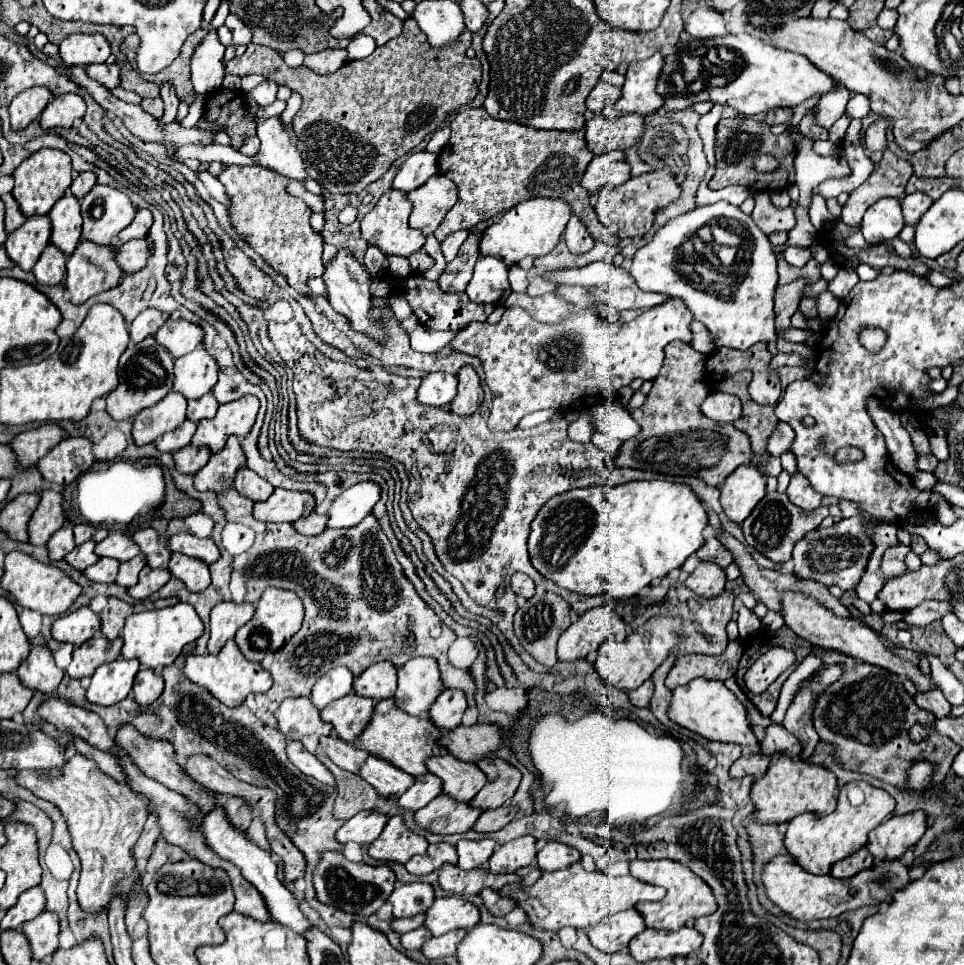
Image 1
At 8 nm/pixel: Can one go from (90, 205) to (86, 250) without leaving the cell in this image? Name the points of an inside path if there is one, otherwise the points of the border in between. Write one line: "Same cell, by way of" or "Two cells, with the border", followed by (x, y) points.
Two cells, with the border (82, 240), (93, 241), (93, 243), (99, 245), (110, 244)

